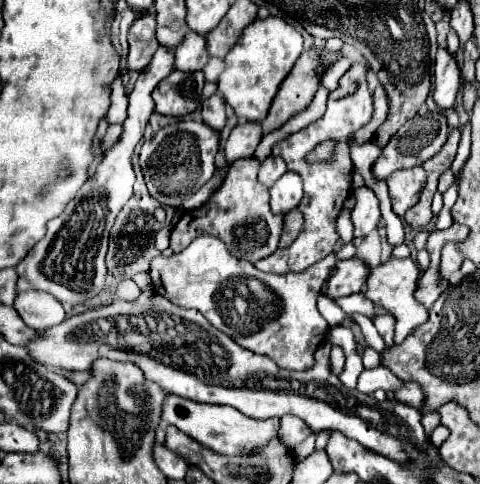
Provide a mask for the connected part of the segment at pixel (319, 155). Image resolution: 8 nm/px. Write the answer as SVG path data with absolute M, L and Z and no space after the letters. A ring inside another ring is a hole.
M325 140L313 152L307 154L307 160L331 160L333 158L333 148L335 148L335 142Z

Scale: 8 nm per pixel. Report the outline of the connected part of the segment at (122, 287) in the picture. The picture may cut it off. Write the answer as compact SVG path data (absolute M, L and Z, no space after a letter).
M126 279L120 282L116 292L124 300L133 301L140 296L142 291L132 279Z

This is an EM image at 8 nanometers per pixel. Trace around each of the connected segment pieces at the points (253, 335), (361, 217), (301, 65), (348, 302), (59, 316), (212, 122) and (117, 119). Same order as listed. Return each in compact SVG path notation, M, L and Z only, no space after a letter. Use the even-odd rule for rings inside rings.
M205 234L195 238L179 254L153 258L149 276L155 292L167 296L175 306L199 310L239 346L269 356L279 368L307 370L315 362L315 348L325 340L329 330L327 320L317 310L317 298L335 262L335 254L331 254L299 274L279 276L261 272L251 262L231 256L221 240ZM263 312L271 318L261 320Z
M367 186L359 188L359 192L353 192L353 196L357 198L357 204L351 212L351 220L353 220L355 236L359 238L359 236L367 236L371 230L377 228L381 220L381 212L379 212L377 196Z
M311 48L309 52L303 52L303 56L299 56L287 80L283 80L271 104L271 112L261 122L263 134L269 134L271 130L281 128L291 116L299 114L309 106L319 84L319 78L315 76L315 68L321 66L319 56L321 56L321 50L317 48Z
M363 292L351 294L351 296L347 296L347 298L339 298L337 304L339 304L339 306L343 308L343 312L349 314L349 316L353 316L353 314L363 314L363 316L367 316L367 318L371 318L371 320L373 320L373 316L375 316L373 304L371 304L371 300L367 300L367 298L363 296Z
M39 290L21 292L15 298L13 308L23 318L23 322L33 330L43 330L43 328L53 326L53 322L61 324L65 320L65 310L59 304L59 300Z
M213 94L211 98L203 100L203 106L201 106L201 116L203 116L203 122L207 126L211 126L213 130L221 132L223 126L225 126L225 100L221 94Z
M119 74L113 84L111 84L111 108L107 112L107 120L109 124L121 124L127 118L127 94L125 94L125 86L123 84L123 76Z

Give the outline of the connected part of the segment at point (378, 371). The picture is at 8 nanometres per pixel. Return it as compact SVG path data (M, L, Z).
M375 366L375 368L363 368L363 372L359 374L357 390L365 392L365 394L373 394L377 388L395 392L399 388L399 384L403 384L403 382L389 368Z

